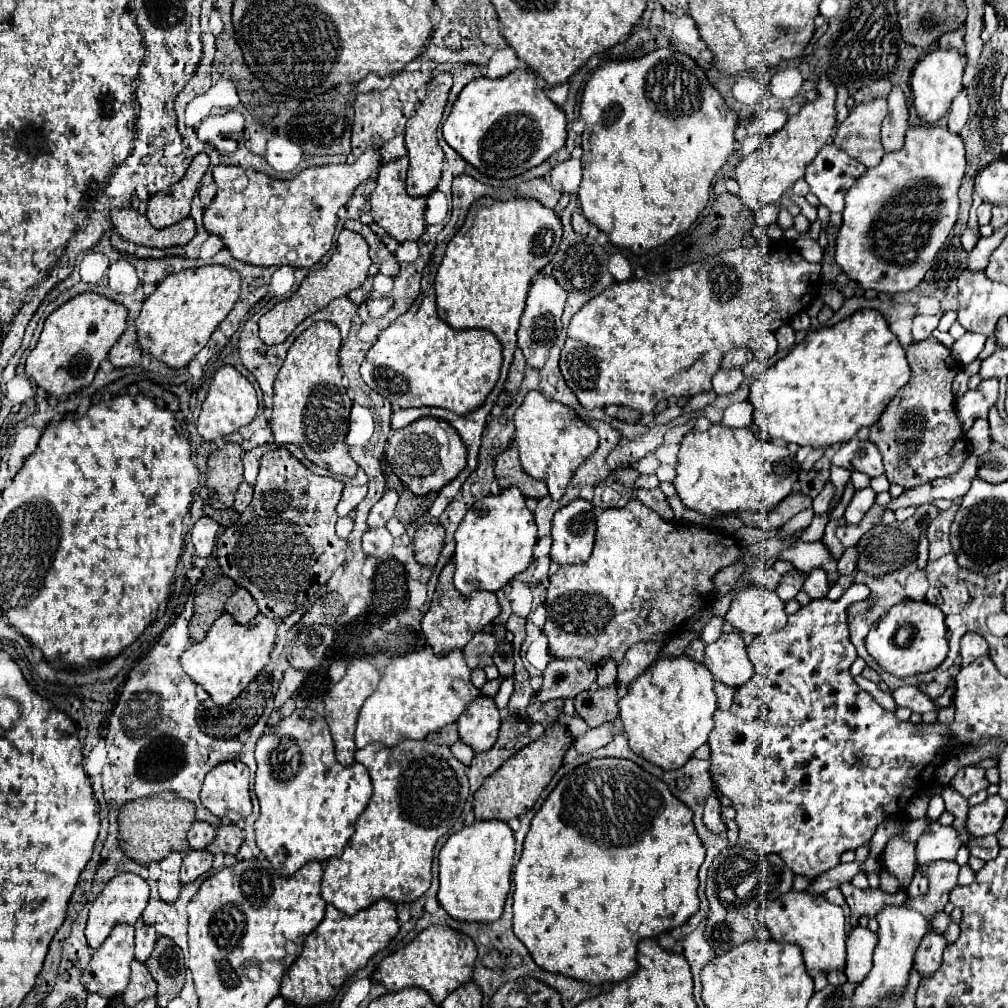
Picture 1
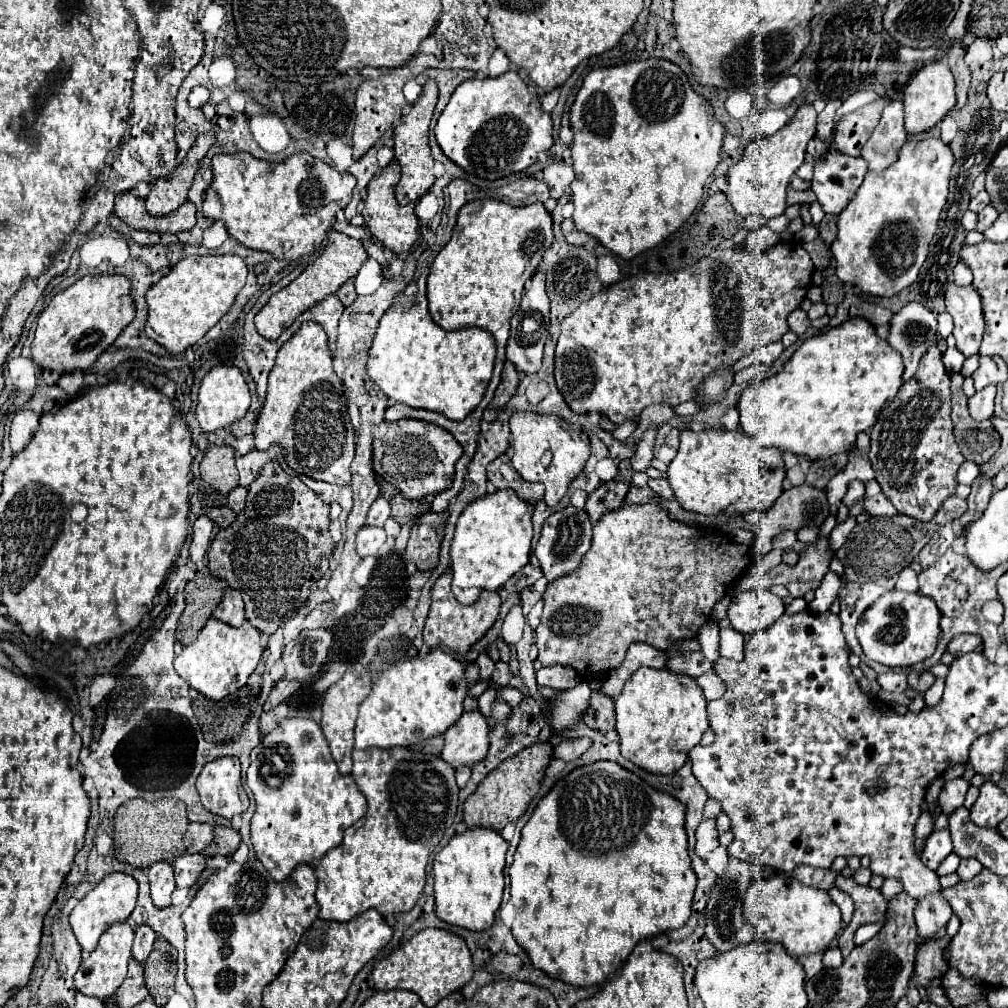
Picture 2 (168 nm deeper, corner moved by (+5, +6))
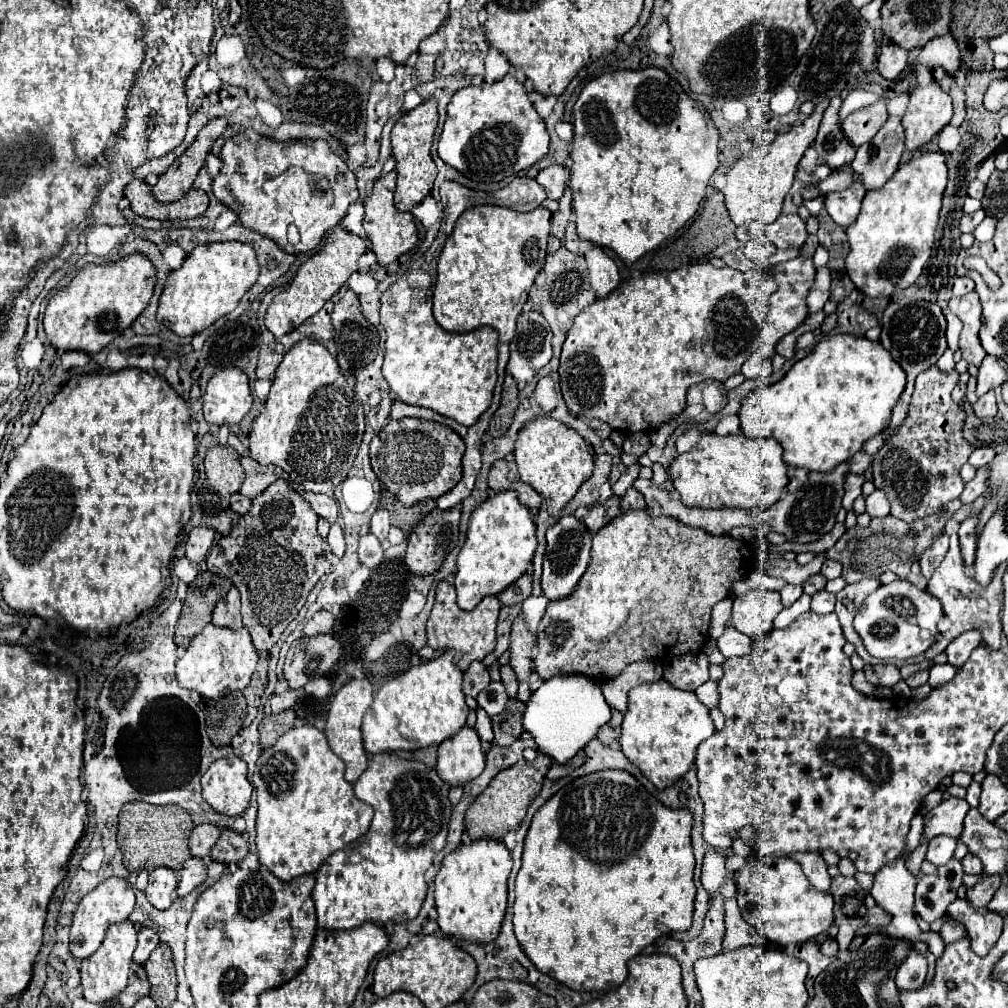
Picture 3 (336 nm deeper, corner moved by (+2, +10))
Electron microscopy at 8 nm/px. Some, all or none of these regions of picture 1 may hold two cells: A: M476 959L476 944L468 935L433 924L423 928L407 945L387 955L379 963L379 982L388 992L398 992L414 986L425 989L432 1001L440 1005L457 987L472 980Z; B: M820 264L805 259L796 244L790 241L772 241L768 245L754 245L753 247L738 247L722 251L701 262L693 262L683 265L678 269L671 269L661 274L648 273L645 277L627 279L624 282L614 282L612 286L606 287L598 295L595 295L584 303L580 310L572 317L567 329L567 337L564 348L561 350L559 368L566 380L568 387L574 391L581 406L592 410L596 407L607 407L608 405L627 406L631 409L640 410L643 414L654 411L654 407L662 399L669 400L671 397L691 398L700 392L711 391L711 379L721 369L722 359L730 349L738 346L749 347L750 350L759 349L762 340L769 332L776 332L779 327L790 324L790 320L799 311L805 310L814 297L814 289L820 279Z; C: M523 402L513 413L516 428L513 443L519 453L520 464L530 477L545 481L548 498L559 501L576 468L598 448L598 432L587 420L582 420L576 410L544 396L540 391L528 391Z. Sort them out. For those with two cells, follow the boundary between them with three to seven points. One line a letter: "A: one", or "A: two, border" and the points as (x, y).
A: one
B: one
C: one

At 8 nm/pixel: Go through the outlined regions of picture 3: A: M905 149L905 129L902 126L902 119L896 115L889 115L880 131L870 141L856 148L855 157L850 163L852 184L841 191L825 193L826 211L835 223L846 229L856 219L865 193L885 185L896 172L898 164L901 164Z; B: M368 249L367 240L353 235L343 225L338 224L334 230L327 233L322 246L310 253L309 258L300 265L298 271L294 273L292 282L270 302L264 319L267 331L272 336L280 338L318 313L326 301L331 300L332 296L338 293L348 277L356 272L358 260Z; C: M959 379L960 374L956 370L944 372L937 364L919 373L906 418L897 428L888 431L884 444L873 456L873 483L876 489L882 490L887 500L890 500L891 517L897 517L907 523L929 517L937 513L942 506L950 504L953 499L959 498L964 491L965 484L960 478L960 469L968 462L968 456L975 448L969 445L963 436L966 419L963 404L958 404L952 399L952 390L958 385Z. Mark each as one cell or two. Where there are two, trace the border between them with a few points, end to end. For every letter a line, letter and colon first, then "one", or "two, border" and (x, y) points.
A: two, border (852, 170), (858, 174), (862, 185), (868, 190)
B: one
C: one

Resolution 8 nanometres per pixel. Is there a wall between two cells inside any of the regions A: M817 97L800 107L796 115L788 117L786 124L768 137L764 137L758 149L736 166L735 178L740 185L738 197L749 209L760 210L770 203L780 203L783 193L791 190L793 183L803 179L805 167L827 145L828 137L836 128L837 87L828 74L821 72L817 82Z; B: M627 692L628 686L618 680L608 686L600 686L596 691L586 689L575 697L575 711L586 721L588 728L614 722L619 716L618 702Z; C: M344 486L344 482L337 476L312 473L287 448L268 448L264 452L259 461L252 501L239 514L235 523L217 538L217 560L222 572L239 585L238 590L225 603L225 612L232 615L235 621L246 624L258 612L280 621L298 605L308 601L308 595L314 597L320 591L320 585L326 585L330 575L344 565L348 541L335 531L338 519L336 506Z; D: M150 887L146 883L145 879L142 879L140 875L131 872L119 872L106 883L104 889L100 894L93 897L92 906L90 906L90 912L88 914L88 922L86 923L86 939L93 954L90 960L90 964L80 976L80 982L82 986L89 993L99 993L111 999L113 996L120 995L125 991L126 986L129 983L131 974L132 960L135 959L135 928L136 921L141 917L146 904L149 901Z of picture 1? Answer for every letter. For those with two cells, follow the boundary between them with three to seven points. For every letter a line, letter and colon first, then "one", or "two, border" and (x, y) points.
A: one
B: one
C: two, border (239, 586), (243, 586), (251, 594), (259, 611)
D: two, border (133, 926), (125, 922), (119, 922), (111, 929), (99, 947), (92, 951)

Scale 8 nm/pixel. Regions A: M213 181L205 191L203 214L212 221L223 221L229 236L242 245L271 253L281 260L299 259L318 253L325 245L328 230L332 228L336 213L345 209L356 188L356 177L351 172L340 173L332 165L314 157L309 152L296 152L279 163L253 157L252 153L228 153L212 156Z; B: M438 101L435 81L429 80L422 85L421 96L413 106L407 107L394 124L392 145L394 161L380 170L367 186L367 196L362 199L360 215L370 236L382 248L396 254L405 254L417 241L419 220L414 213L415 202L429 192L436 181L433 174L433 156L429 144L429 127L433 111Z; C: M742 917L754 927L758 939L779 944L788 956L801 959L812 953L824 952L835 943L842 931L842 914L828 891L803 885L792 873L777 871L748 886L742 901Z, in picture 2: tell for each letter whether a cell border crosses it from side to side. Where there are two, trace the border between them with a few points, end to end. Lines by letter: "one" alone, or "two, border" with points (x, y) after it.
A: one
B: two, border (394, 159), (400, 169), (399, 180), (394, 188), (395, 199), (402, 205), (413, 203)
C: one

